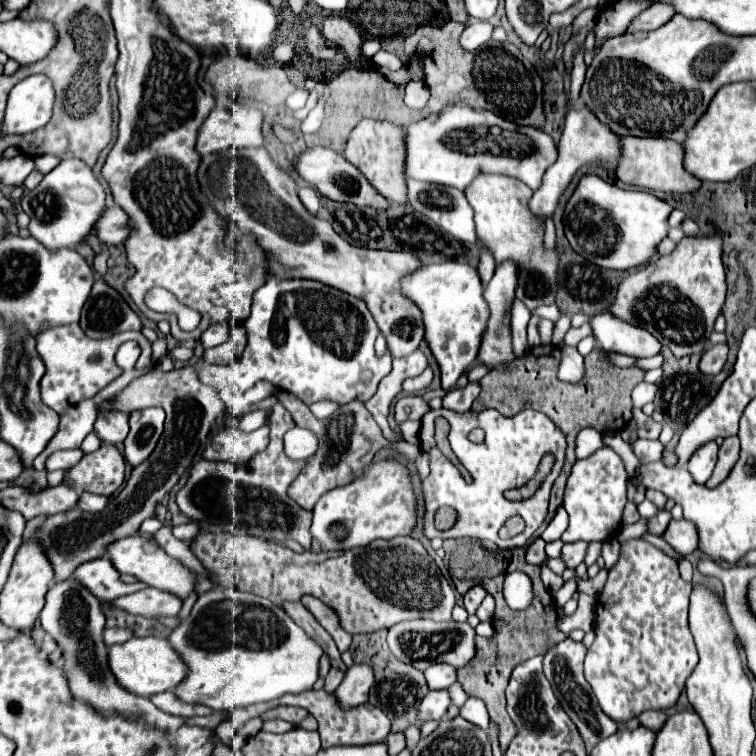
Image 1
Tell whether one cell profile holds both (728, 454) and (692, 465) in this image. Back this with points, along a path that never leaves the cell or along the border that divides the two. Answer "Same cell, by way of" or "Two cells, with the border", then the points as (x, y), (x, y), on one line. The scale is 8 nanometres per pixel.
Two cells, with the border (705, 485), (705, 482), (707, 482), (707, 480), (711, 478), (716, 463), (718, 462), (718, 451), (720, 447)

